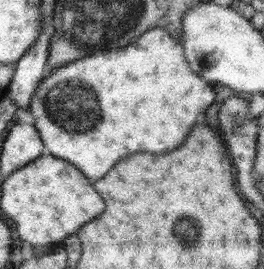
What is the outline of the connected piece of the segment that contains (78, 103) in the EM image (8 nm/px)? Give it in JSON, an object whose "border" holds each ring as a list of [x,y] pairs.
{"border":[[[157,27],[141,34],[129,48],[109,52],[109,58],[103,51],[97,51],[97,56],[79,62],[73,60],[48,72],[35,90],[29,108],[42,137],[43,155],[67,160],[87,178],[99,180],[121,160],[121,156],[135,152],[167,154],[179,148],[195,126],[197,116],[212,102],[215,102],[212,85],[191,70],[181,42],[175,41],[165,28]]]}

